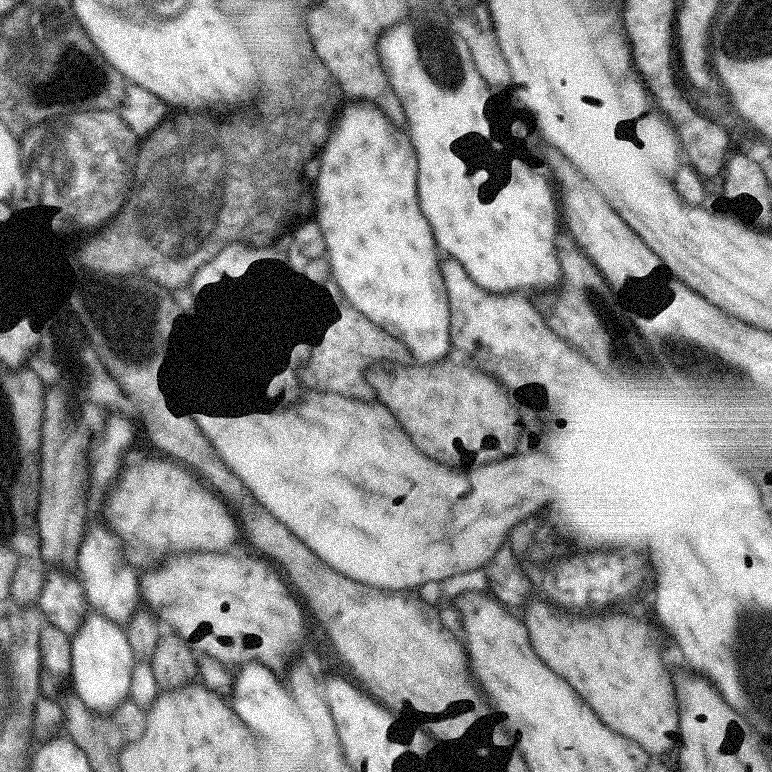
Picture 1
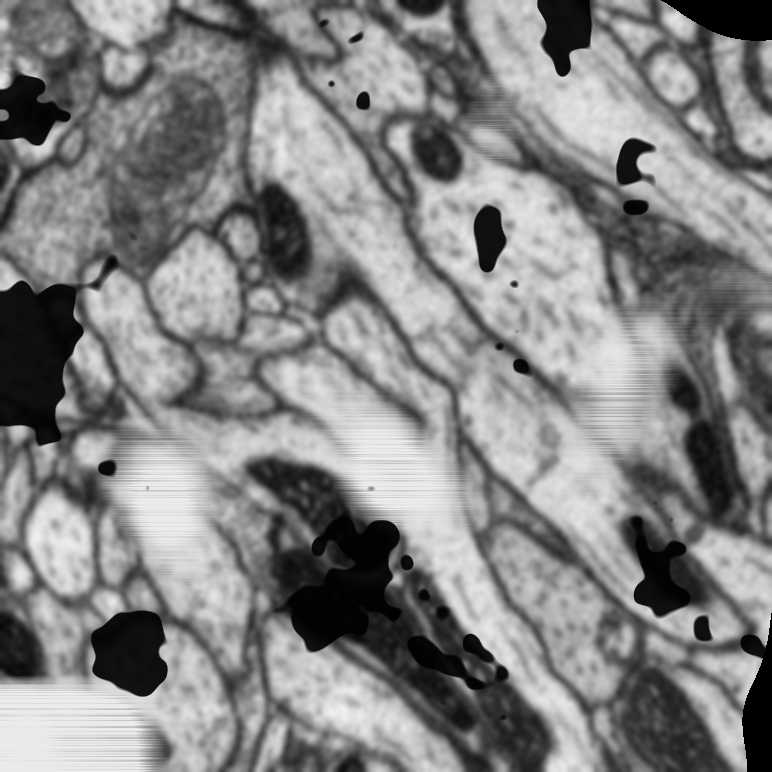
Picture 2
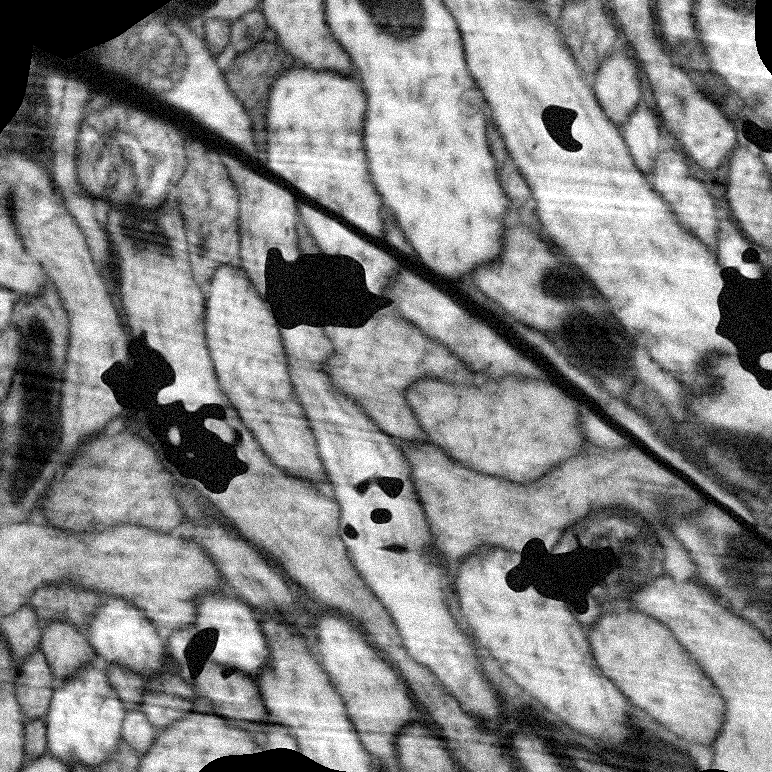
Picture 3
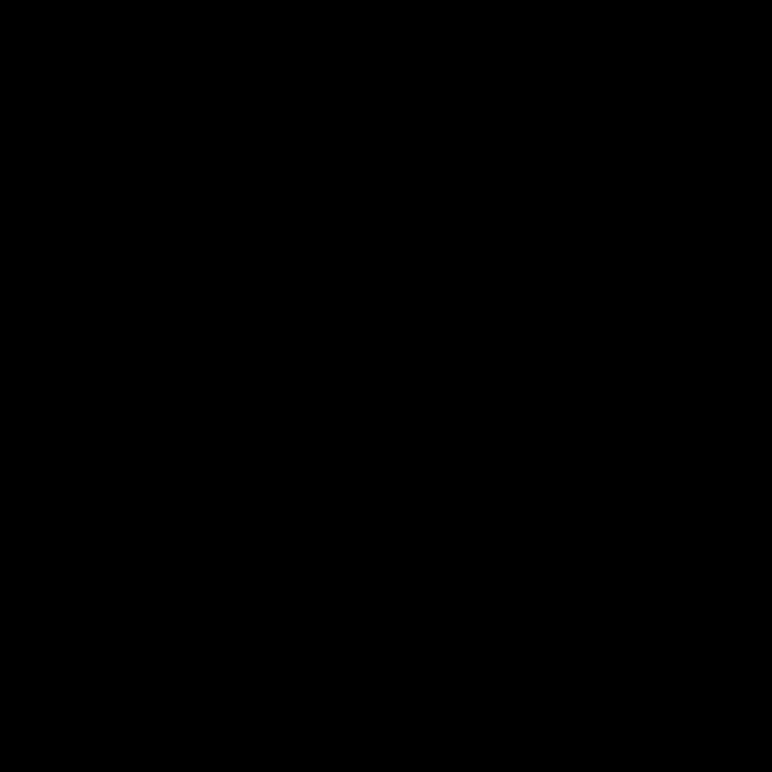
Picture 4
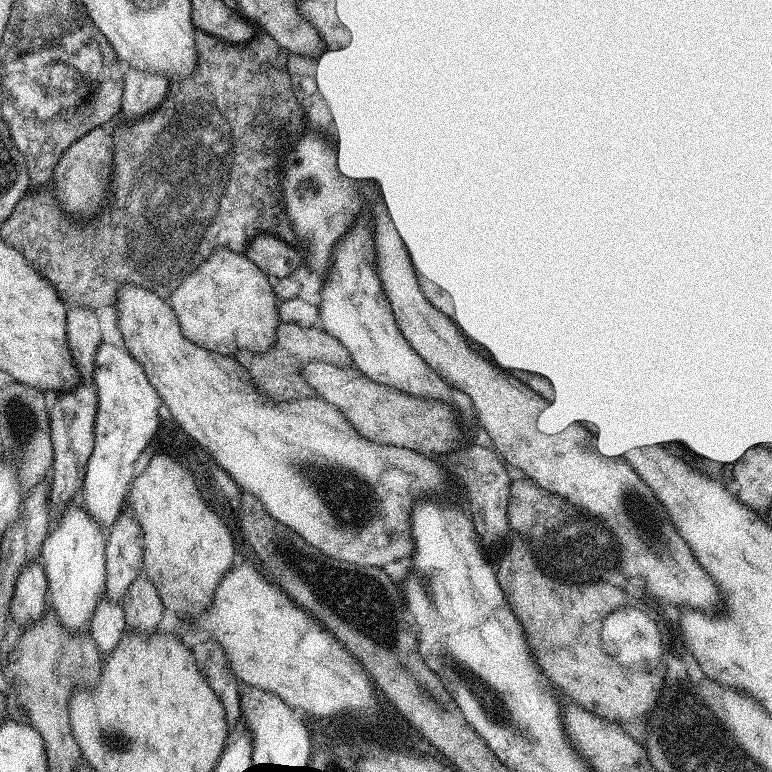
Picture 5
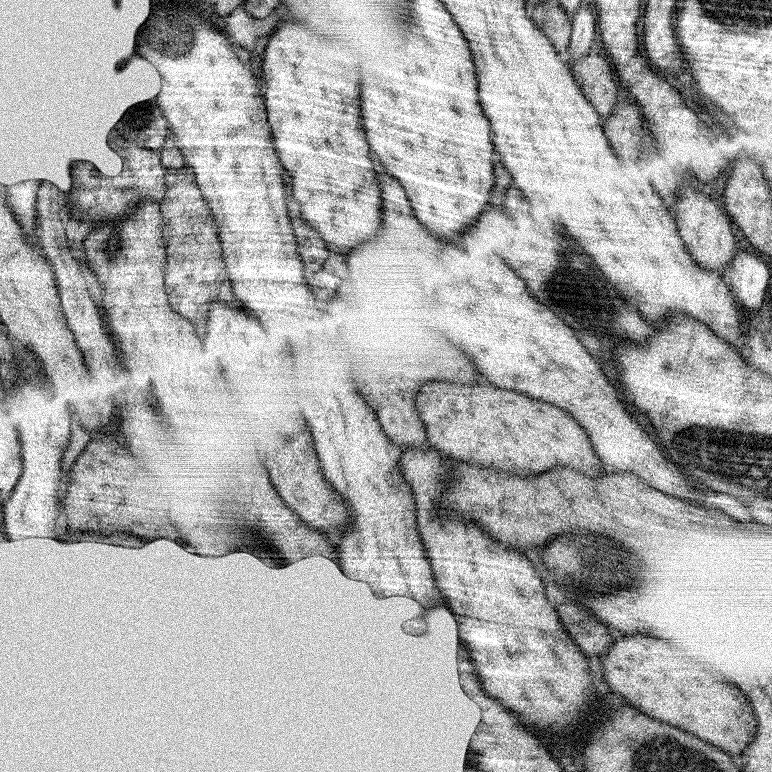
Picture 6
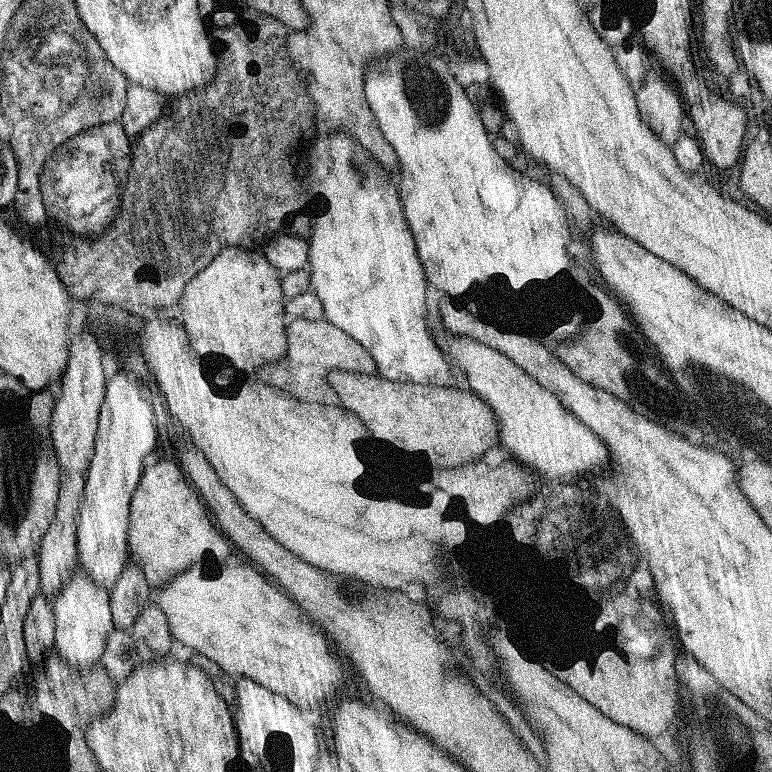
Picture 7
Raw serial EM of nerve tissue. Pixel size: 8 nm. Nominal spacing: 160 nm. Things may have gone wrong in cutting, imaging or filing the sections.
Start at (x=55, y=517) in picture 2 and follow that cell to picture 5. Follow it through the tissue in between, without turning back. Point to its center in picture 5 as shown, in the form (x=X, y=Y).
(x=76, y=553)

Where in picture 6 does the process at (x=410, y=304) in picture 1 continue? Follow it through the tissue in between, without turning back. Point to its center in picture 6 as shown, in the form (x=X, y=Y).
(x=311, y=78)

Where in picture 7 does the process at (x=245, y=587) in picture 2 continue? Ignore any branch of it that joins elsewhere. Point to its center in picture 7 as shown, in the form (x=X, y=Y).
(x=169, y=528)

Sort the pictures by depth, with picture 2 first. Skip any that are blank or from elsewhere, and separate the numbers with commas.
2, 5, 7, 1, 3, 6

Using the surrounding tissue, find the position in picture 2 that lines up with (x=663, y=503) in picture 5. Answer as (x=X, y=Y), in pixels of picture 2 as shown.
(x=665, y=516)

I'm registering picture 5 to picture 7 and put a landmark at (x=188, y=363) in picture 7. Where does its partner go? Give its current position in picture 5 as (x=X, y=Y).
(x=190, y=362)

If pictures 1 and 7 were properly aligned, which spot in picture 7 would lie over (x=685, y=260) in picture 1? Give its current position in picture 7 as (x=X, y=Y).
(x=693, y=263)

